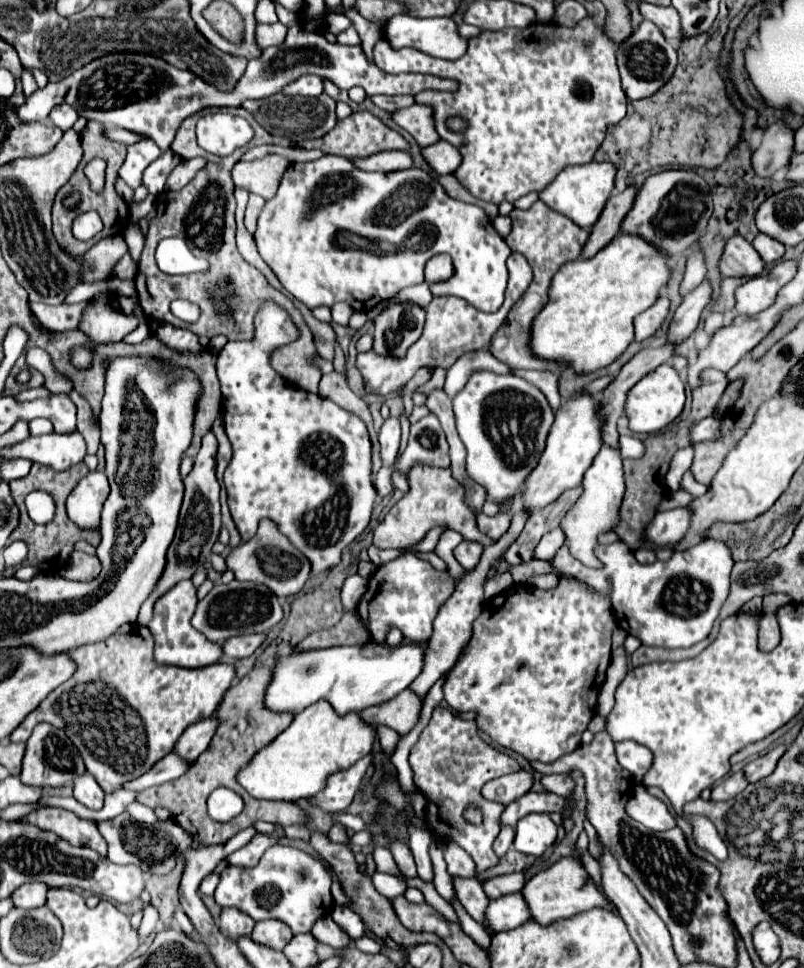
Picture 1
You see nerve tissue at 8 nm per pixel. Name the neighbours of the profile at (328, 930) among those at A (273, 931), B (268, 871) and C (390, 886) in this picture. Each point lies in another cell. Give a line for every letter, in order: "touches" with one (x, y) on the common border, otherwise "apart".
A: apart
B: touches (316, 920)
C: apart

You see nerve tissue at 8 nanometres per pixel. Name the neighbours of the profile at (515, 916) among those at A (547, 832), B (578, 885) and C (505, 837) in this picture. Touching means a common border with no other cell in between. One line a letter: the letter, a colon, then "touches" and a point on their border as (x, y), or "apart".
A: apart
B: touches (525, 905)
C: apart

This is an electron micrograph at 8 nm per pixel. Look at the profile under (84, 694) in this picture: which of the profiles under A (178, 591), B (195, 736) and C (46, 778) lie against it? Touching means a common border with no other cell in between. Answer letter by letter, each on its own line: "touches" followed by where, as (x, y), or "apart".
A: touches (181, 666)
B: touches (186, 728)
C: touches (68, 738)

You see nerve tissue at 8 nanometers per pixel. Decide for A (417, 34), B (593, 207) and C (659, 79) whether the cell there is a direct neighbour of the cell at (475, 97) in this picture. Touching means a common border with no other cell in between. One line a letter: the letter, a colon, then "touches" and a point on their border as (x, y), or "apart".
A: touches (424, 51)
B: touches (563, 170)
C: touches (619, 74)

